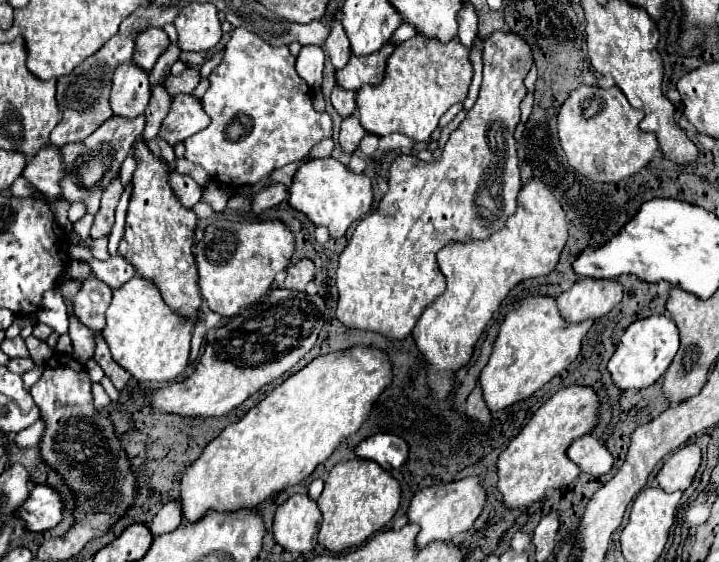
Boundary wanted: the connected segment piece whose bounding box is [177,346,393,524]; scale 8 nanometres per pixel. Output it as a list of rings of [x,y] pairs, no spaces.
[[[357,346],[345,352],[333,352],[315,358],[303,370],[277,386],[263,402],[253,406],[239,422],[227,426],[217,438],[213,438],[205,446],[203,454],[185,470],[181,478],[181,490],[177,494],[183,522],[193,524],[201,520],[209,510],[225,514],[237,512],[241,508],[253,510],[269,496],[299,484],[333,454],[341,440],[359,430],[359,426],[369,416],[377,396],[391,384],[391,378],[391,362],[379,350]]]

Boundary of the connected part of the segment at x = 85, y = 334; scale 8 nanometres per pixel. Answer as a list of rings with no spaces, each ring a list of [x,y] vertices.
[[[65,298],[65,304],[67,304],[67,312],[69,312],[69,336],[73,340],[73,358],[77,362],[83,362],[85,364],[87,360],[93,358],[93,352],[95,352],[95,336],[73,314],[73,302],[69,298]]]

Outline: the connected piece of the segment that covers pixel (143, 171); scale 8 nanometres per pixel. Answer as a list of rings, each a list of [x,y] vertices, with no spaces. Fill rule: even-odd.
[[[139,140],[135,142],[133,150],[137,156],[137,170],[133,174],[133,196],[129,202],[125,236],[119,244],[119,252],[135,266],[139,276],[155,284],[171,310],[183,314],[187,320],[197,320],[201,298],[197,264],[191,254],[191,246],[199,218],[193,210],[185,210],[169,188],[169,166],[153,156],[151,150]]]

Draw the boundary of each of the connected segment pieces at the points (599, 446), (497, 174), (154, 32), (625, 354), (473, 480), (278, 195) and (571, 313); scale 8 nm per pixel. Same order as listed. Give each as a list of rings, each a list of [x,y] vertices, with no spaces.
[[[595,436],[577,438],[569,446],[567,456],[581,468],[581,472],[591,476],[603,476],[613,466],[613,456],[605,448],[605,444],[599,442]]]
[[[493,32],[489,38],[483,40],[483,82],[481,82],[481,88],[479,88],[479,98],[475,102],[475,106],[467,112],[465,120],[451,132],[445,148],[443,148],[443,156],[439,162],[421,162],[417,160],[413,154],[411,156],[397,156],[395,162],[391,164],[391,170],[389,170],[389,190],[387,194],[381,198],[377,210],[371,210],[355,228],[349,244],[345,246],[345,250],[341,252],[339,256],[339,268],[337,268],[337,288],[339,288],[339,300],[337,300],[337,320],[351,328],[351,330],[371,330],[371,332],[379,332],[391,340],[405,340],[415,322],[419,320],[419,316],[423,314],[423,310],[435,302],[435,298],[439,298],[439,294],[443,294],[445,290],[445,278],[435,262],[435,254],[451,244],[451,242],[471,242],[471,240],[483,240],[483,238],[489,238],[491,234],[499,232],[509,214],[515,214],[517,210],[517,192],[521,188],[521,178],[519,178],[519,166],[517,166],[517,150],[515,150],[515,138],[513,138],[513,132],[515,132],[515,126],[519,124],[519,104],[521,100],[525,98],[527,90],[523,86],[523,80],[527,76],[527,72],[531,70],[533,66],[533,54],[531,54],[531,48],[527,44],[527,40],[515,32]]]
[[[161,28],[143,30],[143,34],[135,38],[135,54],[131,58],[133,64],[149,72],[157,62],[159,54],[163,54],[163,50],[167,48],[167,44],[169,44],[169,38]]]
[[[653,314],[649,318],[641,318],[637,322],[633,322],[623,338],[617,342],[615,352],[609,360],[609,372],[613,376],[613,382],[621,388],[621,390],[641,390],[651,386],[657,378],[663,376],[663,372],[669,368],[673,356],[679,350],[679,332],[675,322],[665,316],[665,314]]]
[[[467,476],[451,484],[437,484],[415,494],[407,516],[409,516],[409,522],[415,522],[421,526],[421,532],[417,536],[417,546],[427,546],[433,540],[455,542],[457,538],[461,538],[481,514],[485,500],[487,500],[487,494],[485,494],[483,482],[477,476]]]
[[[275,184],[275,186],[269,186],[265,188],[263,192],[259,194],[253,194],[251,196],[251,202],[253,202],[253,212],[263,212],[267,208],[273,208],[281,202],[287,200],[287,186],[285,184]]]
[[[583,278],[571,286],[571,290],[557,296],[559,314],[567,322],[595,320],[613,310],[621,302],[623,286],[615,280],[591,280]]]

